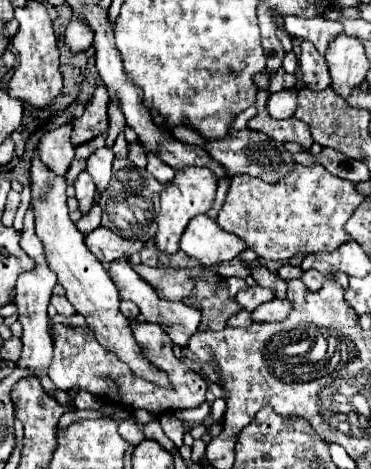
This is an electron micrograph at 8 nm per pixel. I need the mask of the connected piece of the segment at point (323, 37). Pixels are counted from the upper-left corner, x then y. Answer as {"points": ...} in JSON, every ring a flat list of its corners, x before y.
{"points":[[286,16,284,26,288,32,294,32,302,40,310,40,320,54,326,52,328,44,336,40,336,36,344,34,344,26,338,20,326,20,326,18,298,18,298,16]]}

